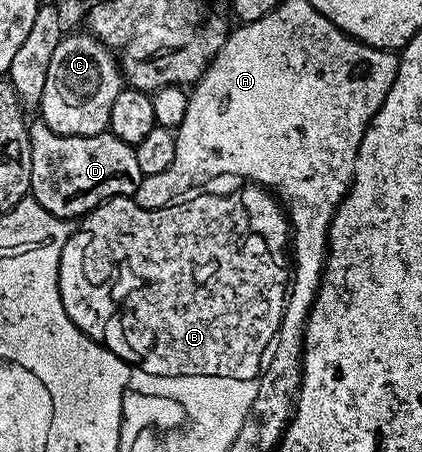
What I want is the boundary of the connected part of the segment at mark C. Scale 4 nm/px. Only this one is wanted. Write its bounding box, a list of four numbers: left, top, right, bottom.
[38,32,121,136]

